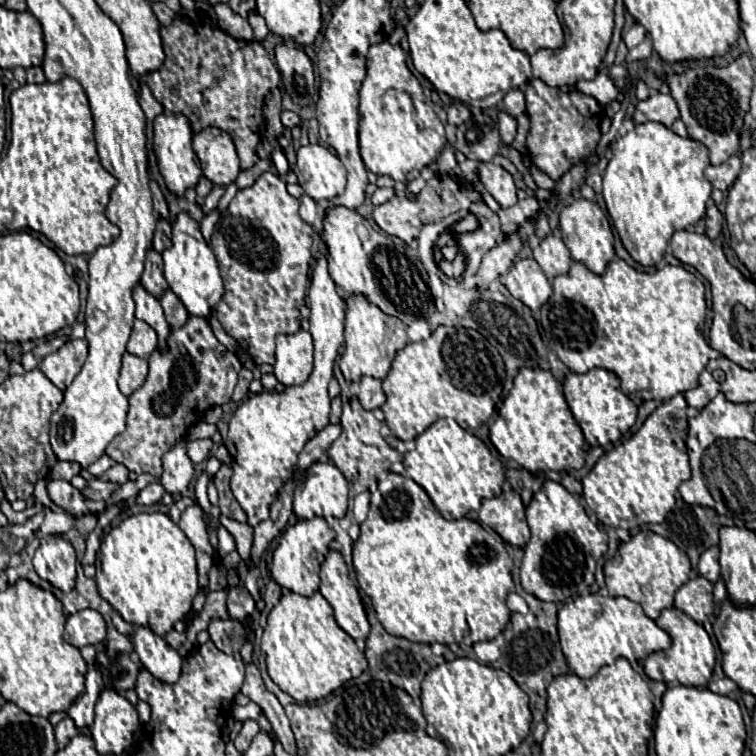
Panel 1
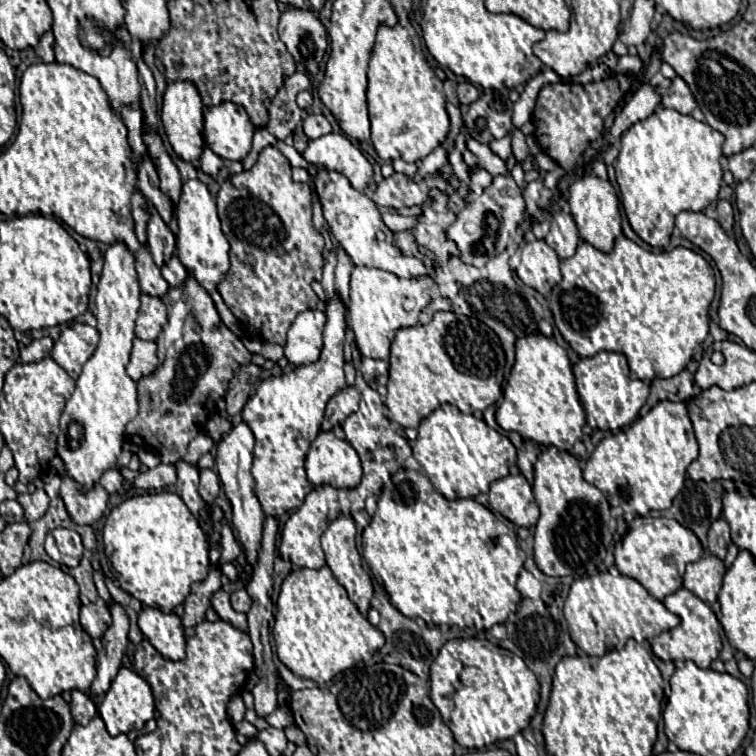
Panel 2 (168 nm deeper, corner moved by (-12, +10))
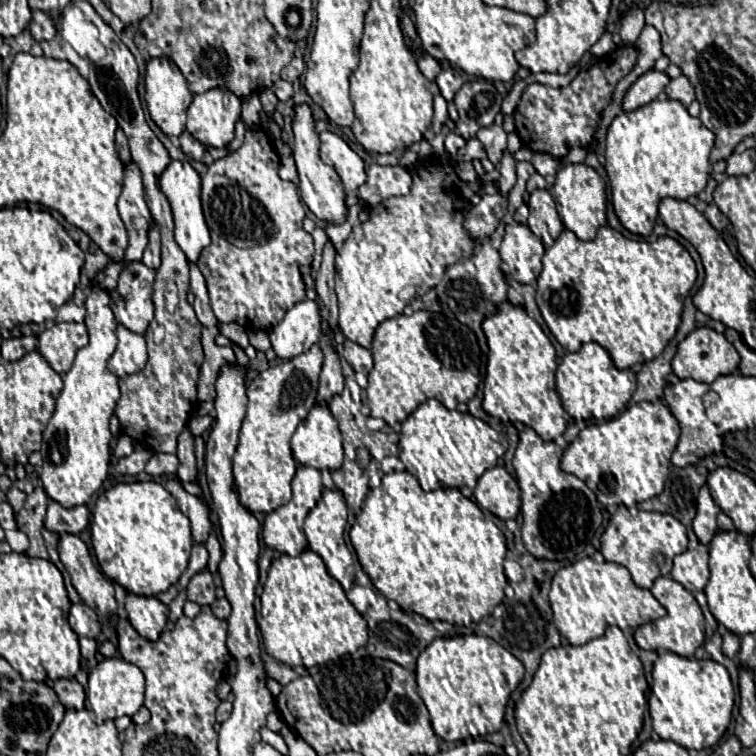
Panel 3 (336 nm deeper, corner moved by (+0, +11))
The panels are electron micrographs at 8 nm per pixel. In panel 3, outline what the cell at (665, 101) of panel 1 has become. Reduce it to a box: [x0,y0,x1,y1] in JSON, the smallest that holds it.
[666,74,696,106]

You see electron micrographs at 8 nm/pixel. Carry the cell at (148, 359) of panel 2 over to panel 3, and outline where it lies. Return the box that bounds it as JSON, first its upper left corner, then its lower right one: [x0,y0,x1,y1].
[108,324,148,378]

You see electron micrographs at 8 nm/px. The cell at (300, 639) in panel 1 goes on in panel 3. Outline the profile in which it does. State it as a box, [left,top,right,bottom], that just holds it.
[258,548,368,668]

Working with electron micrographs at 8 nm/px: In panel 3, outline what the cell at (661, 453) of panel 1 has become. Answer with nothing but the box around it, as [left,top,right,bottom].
[560,404,680,508]

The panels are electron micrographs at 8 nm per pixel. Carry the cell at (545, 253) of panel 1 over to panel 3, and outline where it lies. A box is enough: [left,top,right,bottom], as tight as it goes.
[528,190,564,246]

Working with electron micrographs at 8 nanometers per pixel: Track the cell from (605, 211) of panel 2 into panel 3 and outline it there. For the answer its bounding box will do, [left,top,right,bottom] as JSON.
[552,164,606,240]

